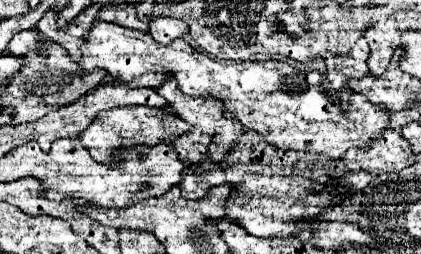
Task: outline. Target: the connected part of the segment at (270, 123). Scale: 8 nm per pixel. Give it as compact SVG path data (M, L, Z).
M95 21L93 25L91 25L91 29L89 29L89 33L87 33L87 37L85 37L85 41L83 41L83 45L81 45L81 59L79 61L75 61L77 63L77 67L81 69L81 71L85 71L85 73L91 73L95 67L97 69L105 69L111 77L113 77L113 81L115 83L123 83L123 85L129 85L129 87L148 87L148 88L157 88L165 79L165 75L173 75L175 79L177 79L177 83L179 83L179 87L181 87L181 91L185 93L185 95L213 95L213 97L219 97L221 101L223 101L223 113L227 115L227 117L231 117L231 119L237 119L237 121L241 121L247 129L253 129L253 131L257 131L257 133L261 133L269 143L275 143L277 147L283 147L283 149L297 149L297 151L309 151L309 153L325 153L325 155L329 155L331 159L339 159L339 157L343 157L343 153L349 149L349 147L365 147L371 139L375 139L375 137L379 137L381 135L381 131L383 129L387 129L389 127L389 111L385 109L385 107L375 107L373 103L369 103L367 99L363 99L363 95L359 95L359 93L351 93L351 91L345 91L345 93L349 93L349 101L347 101L347 105L343 105L341 103L341 91L333 91L331 87L329 87L329 83L321 77L321 73L319 71L309 71L309 73L305 73L305 71L299 71L299 69L295 69L293 65L289 65L289 63L283 63L283 61L239 61L239 63L221 63L221 61L215 61L215 59L209 59L205 53L201 53L201 51L197 51L197 49L193 49L189 43L185 43L183 39L175 39L175 41L171 41L169 45L161 45L157 43L149 33L144 33L143 31L135 31L135 29L127 29L127 27L121 27L121 25L115 25L115 23L105 23L105 21Z

